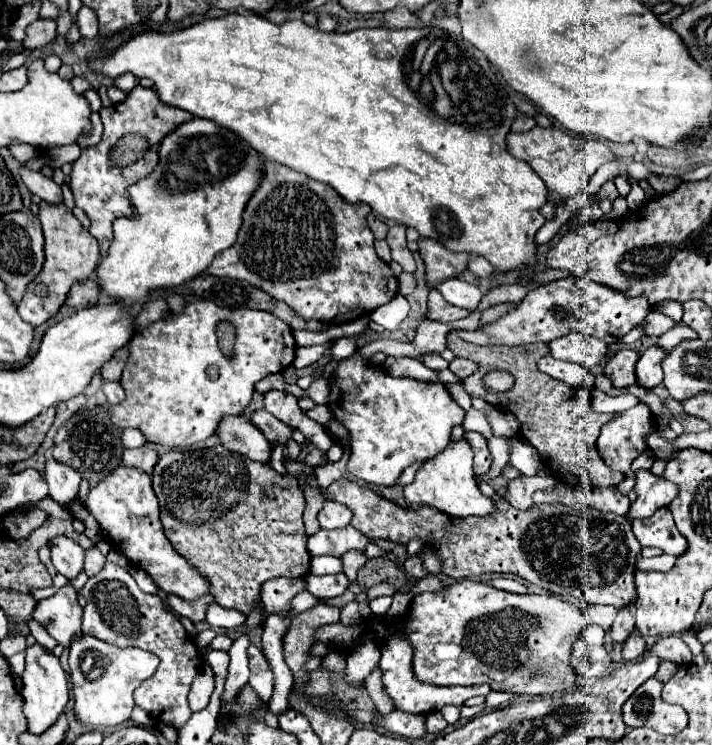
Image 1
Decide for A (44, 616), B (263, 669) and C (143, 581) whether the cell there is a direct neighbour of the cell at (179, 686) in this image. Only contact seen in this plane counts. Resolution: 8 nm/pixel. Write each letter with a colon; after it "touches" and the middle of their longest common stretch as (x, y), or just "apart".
A: touches (81, 621)
B: apart
C: touches (138, 585)

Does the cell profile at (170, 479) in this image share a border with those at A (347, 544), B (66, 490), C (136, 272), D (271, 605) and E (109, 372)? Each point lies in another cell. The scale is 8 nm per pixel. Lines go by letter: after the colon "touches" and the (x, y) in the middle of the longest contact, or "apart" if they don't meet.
A: touches (307, 547)
B: apart
C: apart
D: touches (277, 577)
E: apart

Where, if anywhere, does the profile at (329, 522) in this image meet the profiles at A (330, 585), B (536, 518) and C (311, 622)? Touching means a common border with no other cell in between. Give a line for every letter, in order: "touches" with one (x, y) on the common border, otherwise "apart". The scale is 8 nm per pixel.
A: apart
B: touches (345, 505)
C: apart

